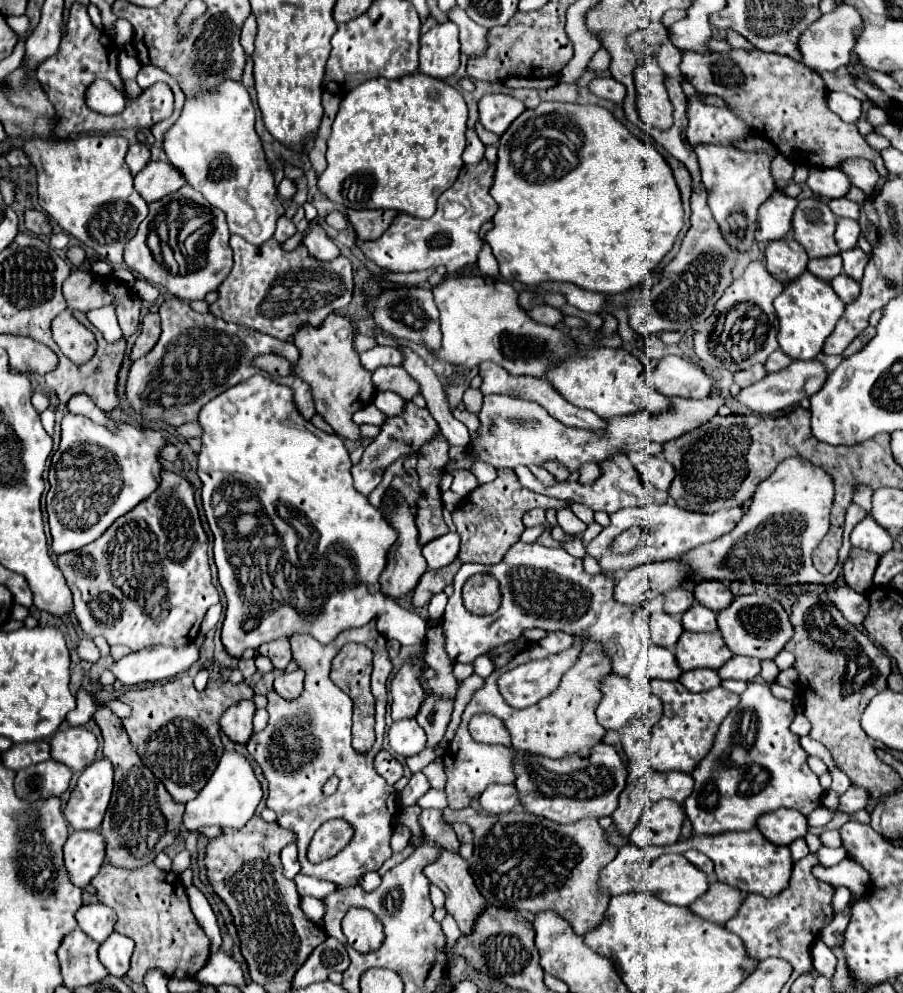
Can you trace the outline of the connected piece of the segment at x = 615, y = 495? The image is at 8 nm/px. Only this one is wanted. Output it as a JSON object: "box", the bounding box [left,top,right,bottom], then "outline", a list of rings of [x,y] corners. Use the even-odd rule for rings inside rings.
{"box":[514,454,666,512],"outline":[[[618,454],[616,458],[612,460],[606,460],[600,464],[602,468],[602,476],[594,482],[594,484],[586,484],[582,486],[580,482],[558,482],[556,486],[552,488],[544,488],[528,468],[514,468],[518,480],[522,482],[524,488],[532,490],[532,492],[540,492],[544,496],[550,496],[550,498],[556,498],[556,500],[574,500],[578,504],[586,504],[590,506],[592,510],[604,510],[604,512],[618,512],[620,508],[626,508],[626,506],[646,506],[646,504],[662,504],[666,502],[666,494],[658,492],[658,490],[652,490],[652,488],[646,488],[642,484],[642,478],[638,476],[638,470],[630,464],[630,460],[626,458],[626,454]]]}

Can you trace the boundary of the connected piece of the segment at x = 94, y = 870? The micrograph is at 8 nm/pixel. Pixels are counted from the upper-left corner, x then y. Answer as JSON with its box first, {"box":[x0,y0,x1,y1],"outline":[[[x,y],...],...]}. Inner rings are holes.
{"box":[64,830,106,888],"outline":[[[74,830],[64,844],[64,862],[70,872],[70,880],[86,888],[90,880],[100,872],[104,864],[104,848],[106,842],[102,840],[100,830]]]}

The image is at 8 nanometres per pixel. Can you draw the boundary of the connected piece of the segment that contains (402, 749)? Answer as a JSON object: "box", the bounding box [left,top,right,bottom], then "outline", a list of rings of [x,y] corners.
{"box":[388,718,426,758],"outline":[[[414,718],[394,722],[388,730],[388,740],[390,748],[404,758],[418,754],[426,746],[426,734]]]}

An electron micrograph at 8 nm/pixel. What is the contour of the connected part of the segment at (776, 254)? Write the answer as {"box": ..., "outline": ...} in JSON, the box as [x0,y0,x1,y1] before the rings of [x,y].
{"box":[764,234,808,284],"outline":[[[790,234],[780,240],[768,242],[764,256],[766,256],[768,272],[782,284],[796,280],[806,270],[806,262],[808,262],[806,250]]]}

